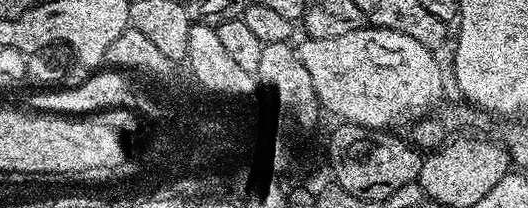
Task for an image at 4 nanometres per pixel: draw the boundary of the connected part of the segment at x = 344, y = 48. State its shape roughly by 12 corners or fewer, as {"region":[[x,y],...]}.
{"region":[[366,24],[296,49],[319,103],[386,132],[442,98],[435,51]]}

